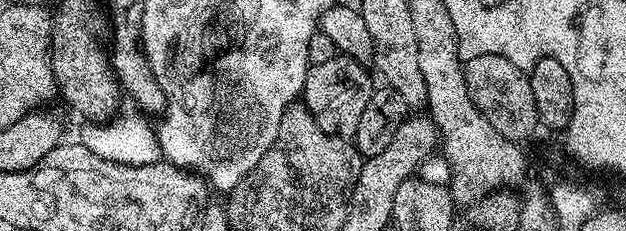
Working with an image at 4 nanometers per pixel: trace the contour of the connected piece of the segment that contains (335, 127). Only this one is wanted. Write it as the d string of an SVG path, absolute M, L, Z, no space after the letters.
M337 54L330 62L311 65L306 74L306 82L302 93L302 103L314 114L314 122L326 130L331 136L355 137L358 122L366 111L366 102L370 102L374 91L374 83L368 77L369 69L357 60Z

